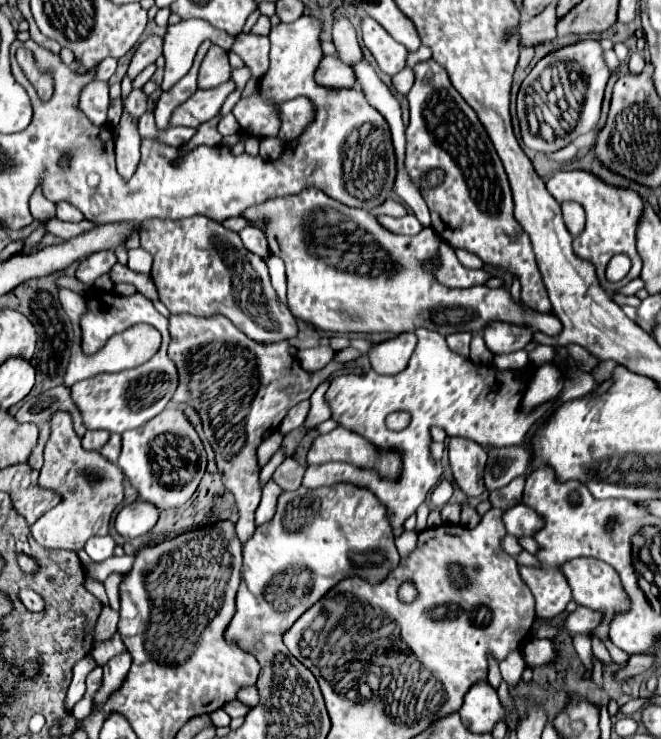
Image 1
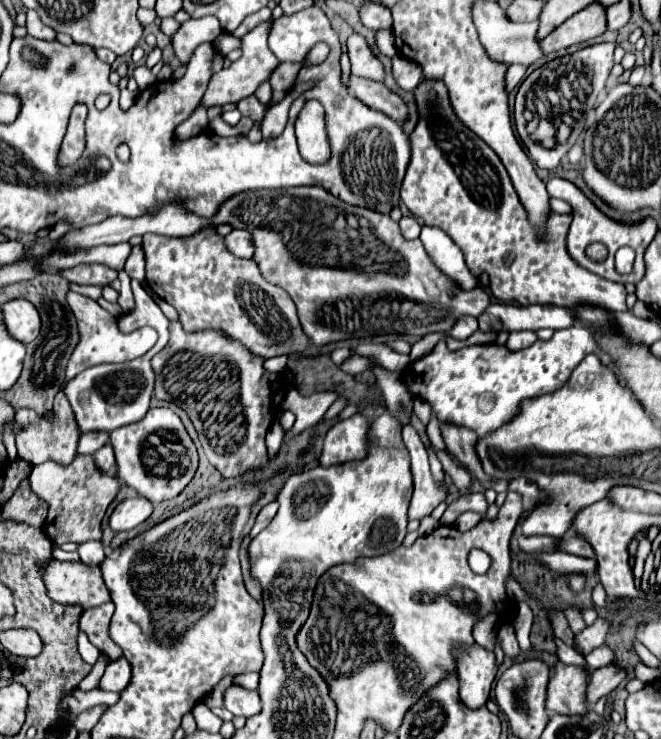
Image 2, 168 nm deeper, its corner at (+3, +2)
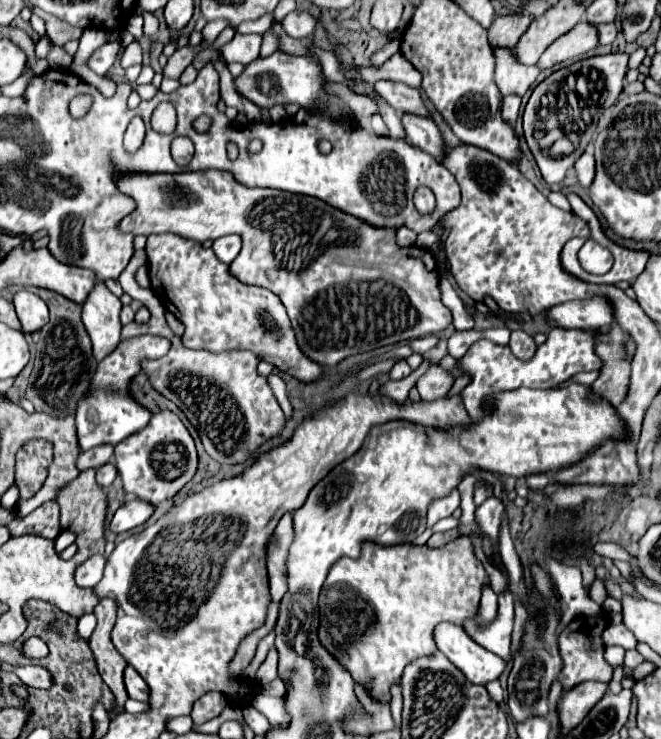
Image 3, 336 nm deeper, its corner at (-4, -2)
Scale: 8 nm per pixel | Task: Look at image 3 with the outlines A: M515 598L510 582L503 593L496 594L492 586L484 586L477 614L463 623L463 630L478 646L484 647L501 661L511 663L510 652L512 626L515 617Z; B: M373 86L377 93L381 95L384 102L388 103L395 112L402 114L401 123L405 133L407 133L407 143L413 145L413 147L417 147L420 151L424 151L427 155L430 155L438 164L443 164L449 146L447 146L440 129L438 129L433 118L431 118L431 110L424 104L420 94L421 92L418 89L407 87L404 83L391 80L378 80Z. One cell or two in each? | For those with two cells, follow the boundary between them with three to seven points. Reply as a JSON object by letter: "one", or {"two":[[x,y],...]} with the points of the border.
{"A":{"two":[[497,594],[495,617],[490,622],[479,623],[476,619],[477,614]]},"B":{"two":[[402,114],[417,114],[421,117],[430,118]]}}

